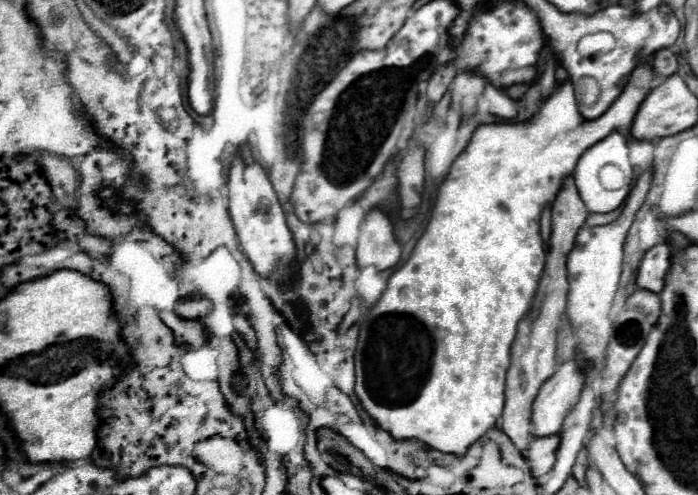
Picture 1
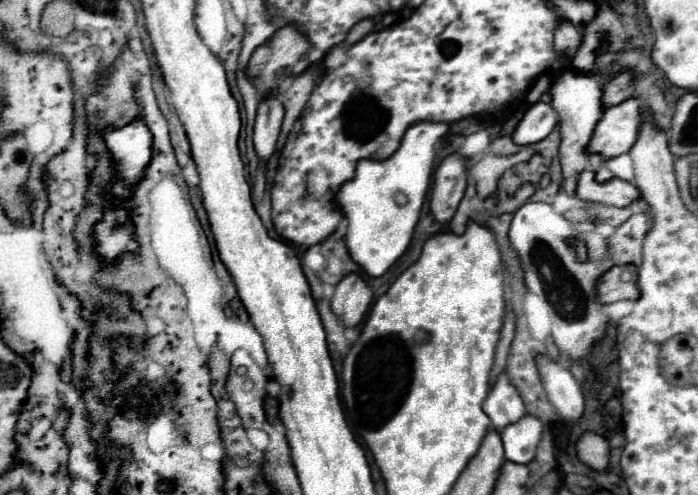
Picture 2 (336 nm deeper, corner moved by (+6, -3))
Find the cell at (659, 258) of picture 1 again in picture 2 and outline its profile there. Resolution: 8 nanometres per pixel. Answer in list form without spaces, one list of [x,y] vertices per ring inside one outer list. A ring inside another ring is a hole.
[[[614,266],[604,276],[598,278],[596,298],[600,304],[612,304],[618,300],[636,300],[638,298],[638,268],[636,266]]]

